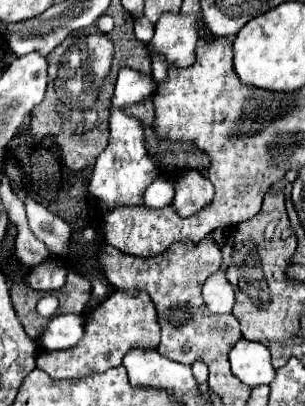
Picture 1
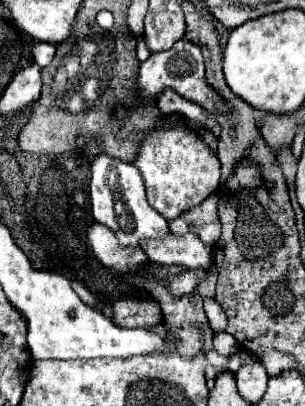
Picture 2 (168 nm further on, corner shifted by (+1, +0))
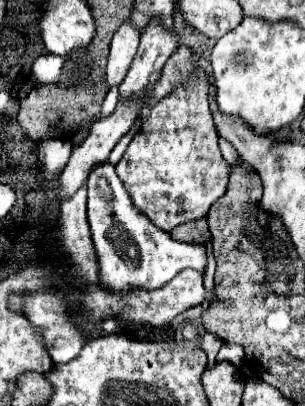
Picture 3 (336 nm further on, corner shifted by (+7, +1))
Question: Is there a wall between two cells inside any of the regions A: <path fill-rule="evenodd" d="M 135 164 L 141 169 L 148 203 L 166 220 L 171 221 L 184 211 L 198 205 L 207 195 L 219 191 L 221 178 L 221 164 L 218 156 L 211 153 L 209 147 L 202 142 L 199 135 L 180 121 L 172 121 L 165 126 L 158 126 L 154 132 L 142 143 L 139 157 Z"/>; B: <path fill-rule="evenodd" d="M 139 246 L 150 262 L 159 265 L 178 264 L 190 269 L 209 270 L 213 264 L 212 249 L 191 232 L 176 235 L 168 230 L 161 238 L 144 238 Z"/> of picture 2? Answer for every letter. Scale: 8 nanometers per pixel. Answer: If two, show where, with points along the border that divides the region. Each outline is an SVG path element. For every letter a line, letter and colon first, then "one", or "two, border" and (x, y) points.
A: one
B: one

